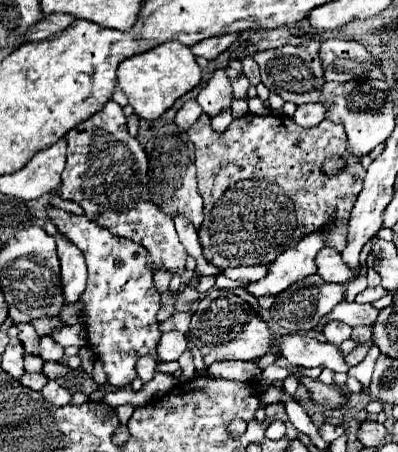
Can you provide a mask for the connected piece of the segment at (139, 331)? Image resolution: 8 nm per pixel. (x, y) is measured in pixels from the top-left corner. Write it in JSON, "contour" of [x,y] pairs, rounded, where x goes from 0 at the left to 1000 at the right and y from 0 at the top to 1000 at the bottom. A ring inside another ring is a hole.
{"contour":[[[118,458],[118,480],[138,493],[143,511],[158,515],[209,555],[224,617],[219,639],[204,657],[219,684],[219,737],[234,772],[249,781],[269,843],[289,856],[319,856],[344,834],[339,803],[349,790],[389,790],[389,763],[399,759],[405,732],[394,692],[405,684],[405,653],[384,631],[384,604],[369,604],[369,560],[334,533],[279,524],[269,507],[234,498],[214,476],[188,476],[143,458]]]}

